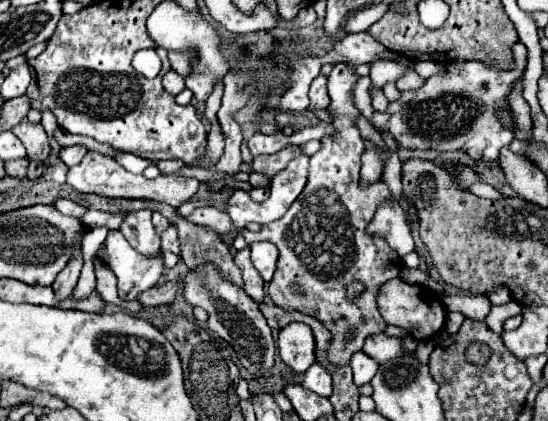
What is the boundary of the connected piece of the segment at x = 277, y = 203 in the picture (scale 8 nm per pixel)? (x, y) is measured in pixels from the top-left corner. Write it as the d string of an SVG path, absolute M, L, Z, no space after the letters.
M307 155L295 157L295 159L287 165L285 171L281 171L281 173L277 173L277 177L273 177L273 181L271 181L271 195L269 195L267 201L261 201L261 203L251 201L251 197L249 197L247 191L237 189L237 191L229 197L229 203L227 203L227 209L225 209L225 213L231 217L231 223L233 223L233 225L231 225L229 231L217 233L217 237L219 237L225 245L231 245L233 239L237 237L237 233L247 227L247 223L261 223L261 225L265 225L265 223L269 223L269 221L277 221L277 219L291 207L291 203L299 197L299 193L303 191L303 187L305 187L305 183L307 183L307 171L309 171L309 157L307 157Z

